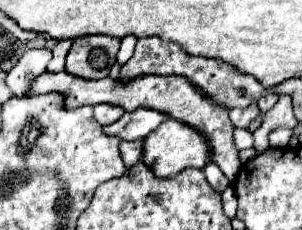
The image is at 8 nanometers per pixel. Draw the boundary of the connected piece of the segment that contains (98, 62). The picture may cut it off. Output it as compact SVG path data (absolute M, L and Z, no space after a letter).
M108 35L78 37L66 55L66 71L82 79L102 79L116 61L118 49L120 39Z

